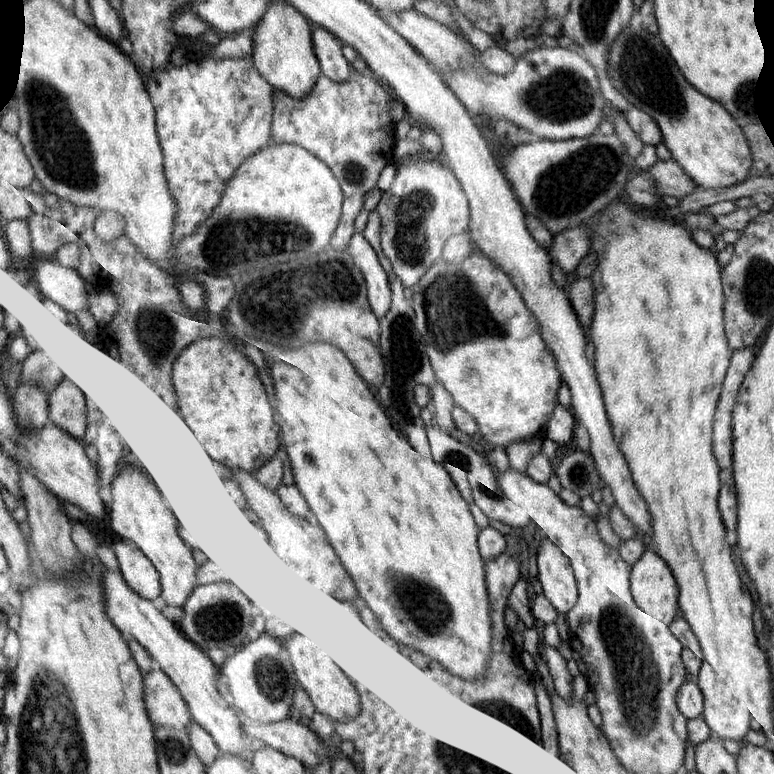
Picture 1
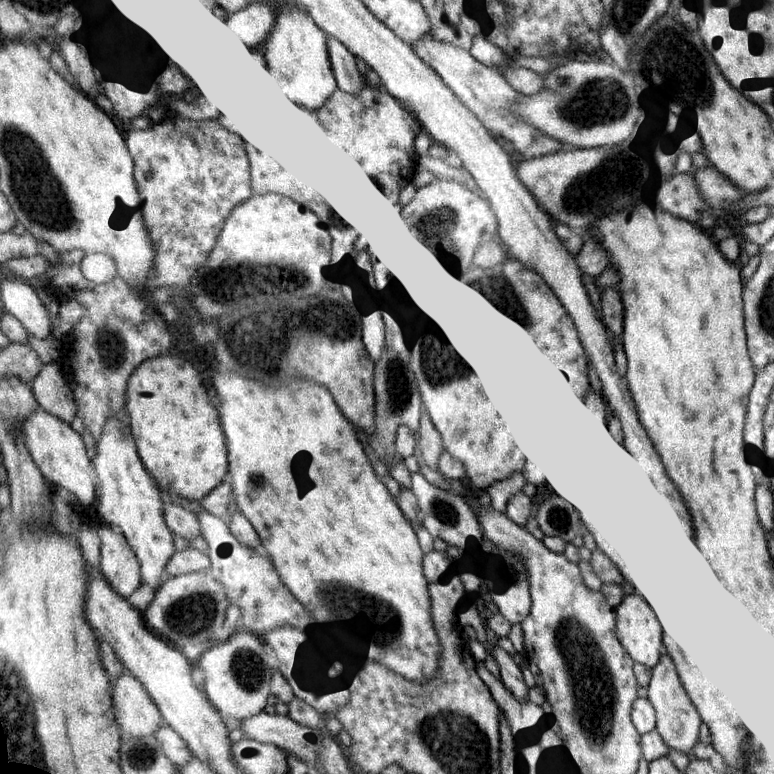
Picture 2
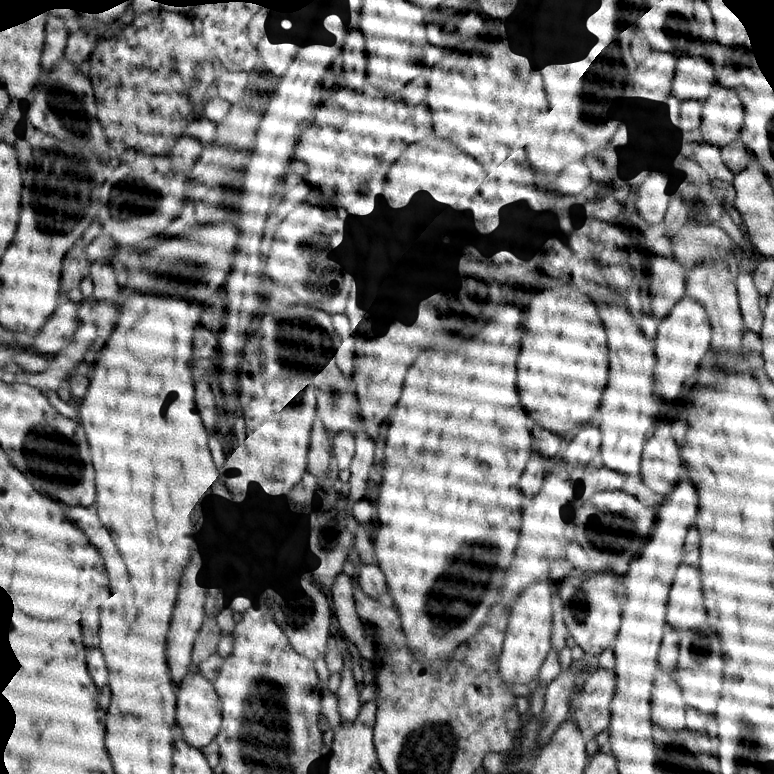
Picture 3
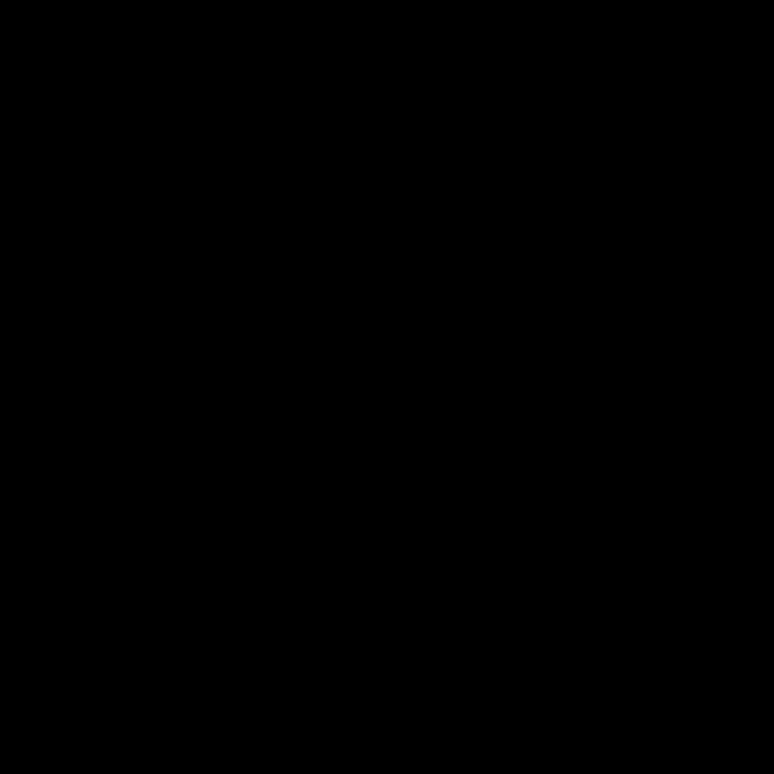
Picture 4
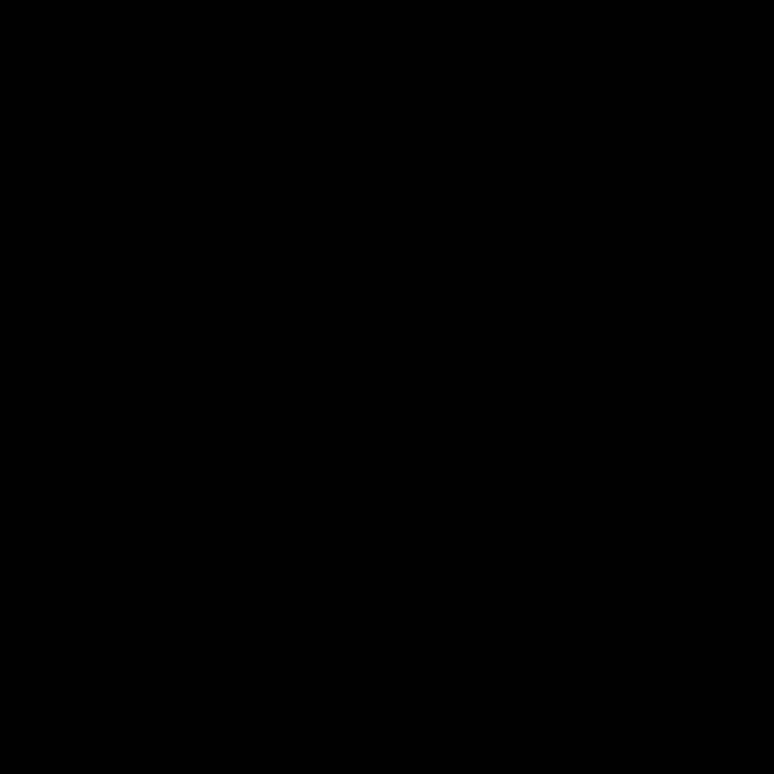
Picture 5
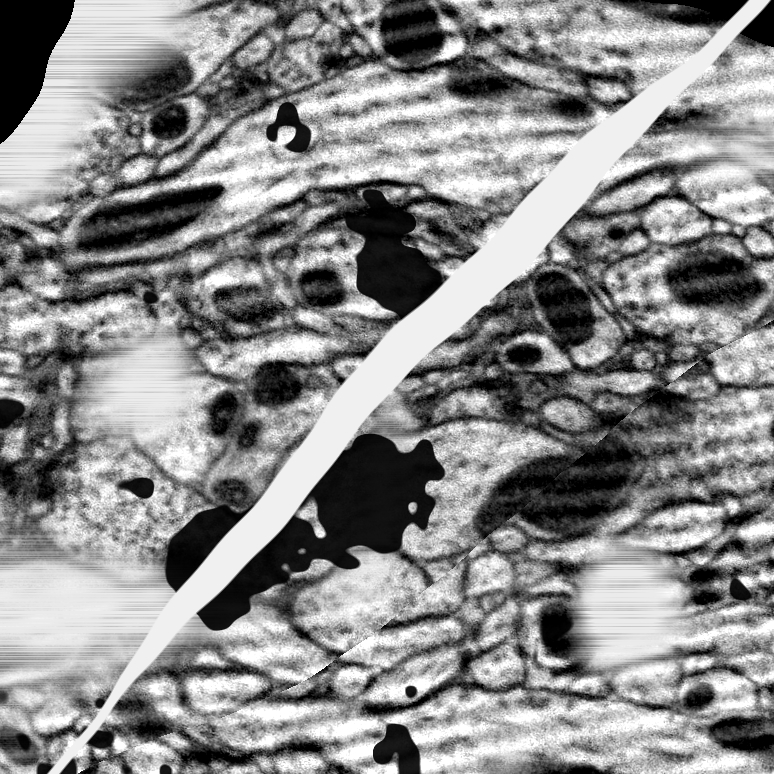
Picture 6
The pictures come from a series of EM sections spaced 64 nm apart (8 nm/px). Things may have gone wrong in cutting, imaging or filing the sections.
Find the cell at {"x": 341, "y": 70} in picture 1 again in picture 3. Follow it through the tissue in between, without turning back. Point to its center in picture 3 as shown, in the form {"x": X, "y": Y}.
{"x": 353, "y": 62}

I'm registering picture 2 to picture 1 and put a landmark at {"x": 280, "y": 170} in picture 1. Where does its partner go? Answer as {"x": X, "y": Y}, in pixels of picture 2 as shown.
{"x": 264, "y": 216}

